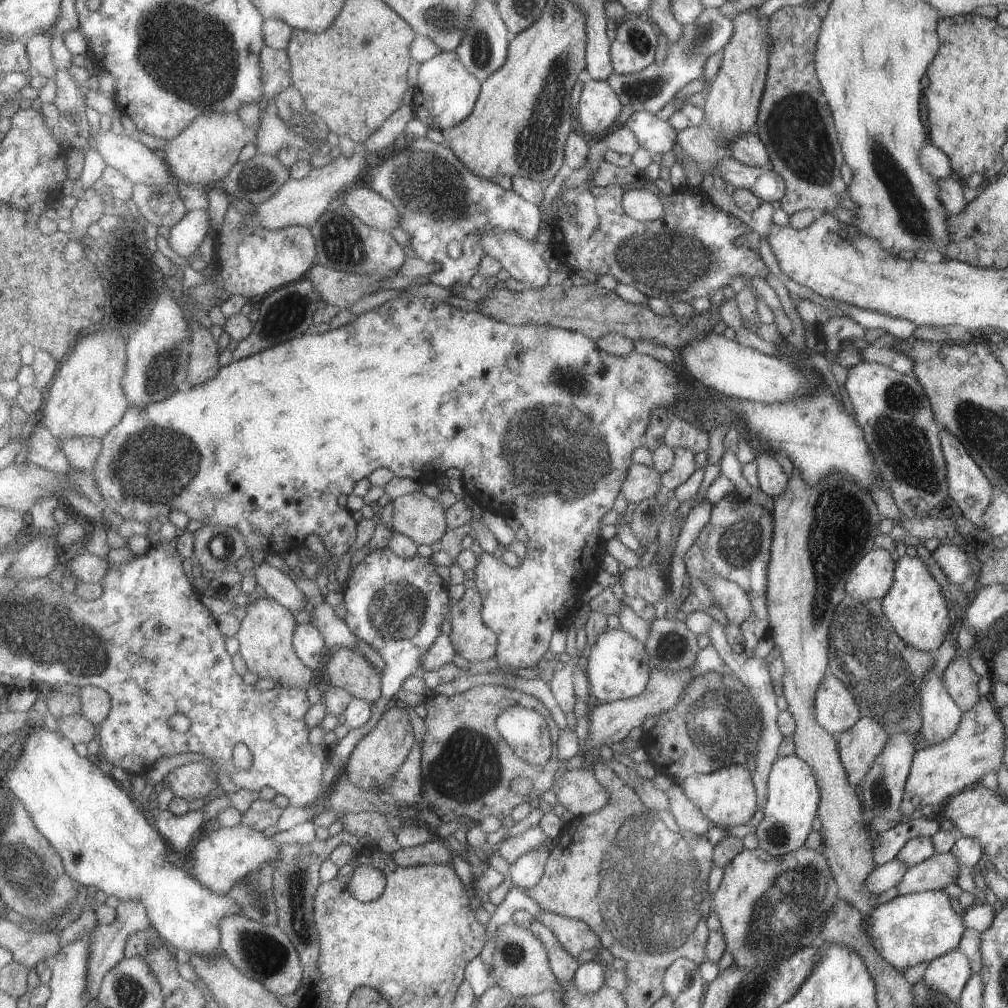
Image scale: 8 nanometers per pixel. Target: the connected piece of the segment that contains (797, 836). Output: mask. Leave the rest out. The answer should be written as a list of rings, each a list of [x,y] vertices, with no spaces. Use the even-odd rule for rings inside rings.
[[[794,753],[775,759],[766,778],[766,786],[764,808],[755,820],[755,834],[758,847],[777,857],[803,847],[807,834],[812,831],[820,794],[811,767]]]

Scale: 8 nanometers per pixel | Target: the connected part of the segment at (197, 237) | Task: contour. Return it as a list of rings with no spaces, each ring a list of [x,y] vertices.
[[[188,210],[183,220],[166,232],[170,248],[187,260],[197,253],[211,230],[211,216],[207,210]]]

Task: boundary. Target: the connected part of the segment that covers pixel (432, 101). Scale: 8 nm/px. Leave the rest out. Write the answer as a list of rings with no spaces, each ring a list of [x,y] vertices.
[[[453,51],[442,52],[422,64],[418,72],[418,83],[414,88],[411,105],[415,108],[417,117],[429,128],[443,132],[471,116],[482,91],[482,82],[467,70],[459,55]]]

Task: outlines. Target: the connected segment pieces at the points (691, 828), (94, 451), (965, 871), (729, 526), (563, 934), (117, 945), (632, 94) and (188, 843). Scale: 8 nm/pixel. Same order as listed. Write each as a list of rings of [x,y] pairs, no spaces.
[[[673,783],[664,793],[669,802],[668,811],[675,819],[677,829],[687,830],[695,836],[705,837],[707,830],[713,825],[708,818],[703,816],[701,810],[685,796],[680,785]]]
[[[82,436],[81,438],[65,438],[62,448],[70,460],[70,464],[82,470],[93,470],[97,464],[97,458],[103,450],[102,439]]]
[[[959,837],[955,840],[949,852],[955,856],[957,866],[959,866],[959,874],[957,874],[957,882],[955,884],[963,892],[968,892],[975,898],[977,890],[971,880],[970,874],[978,860],[984,858],[981,852],[981,846],[979,846],[979,840],[977,838]]]
[[[739,496],[735,501],[717,500],[711,504],[711,514],[707,523],[701,528],[699,536],[695,538],[695,542],[684,551],[682,559],[689,574],[690,591],[687,593],[684,601],[680,604],[681,613],[689,612],[706,612],[711,606],[717,606],[711,592],[707,590],[707,580],[713,576],[719,576],[723,580],[728,580],[740,586],[749,598],[751,612],[750,615],[740,624],[741,636],[743,636],[743,655],[750,657],[759,642],[759,638],[767,636],[767,607],[765,606],[765,574],[767,574],[767,562],[769,562],[769,548],[771,546],[771,538],[773,538],[773,518],[767,510],[763,510],[761,506],[755,506],[750,502],[743,501]]]
[[[549,911],[538,912],[533,918],[541,920],[547,928],[551,928],[557,934],[559,942],[575,957],[585,950],[597,950],[601,946],[591,928],[581,920]]]
[[[135,900],[120,901],[116,908],[117,920],[113,924],[98,923],[91,931],[91,960],[89,960],[89,976],[87,976],[87,988],[89,988],[87,998],[89,998],[89,1002],[99,998],[103,980],[125,958],[129,938],[135,932],[143,932],[152,927],[152,922],[145,913],[146,910],[147,908],[145,908],[143,902],[135,902]]]
[[[702,6],[699,16],[691,24],[681,26],[681,36],[675,42],[668,42],[665,59],[651,62],[649,66],[635,73],[611,73],[606,78],[609,86],[616,91],[620,103],[630,106],[632,112],[645,111],[655,114],[669,103],[675,93],[691,80],[699,79],[709,56],[721,51],[733,34],[733,24],[719,12],[719,8]]]
[[[155,809],[152,816],[154,824],[159,832],[166,838],[169,844],[177,850],[184,859],[193,852],[197,830],[203,826],[205,812],[203,809],[189,811],[185,816],[177,816],[169,809]]]

